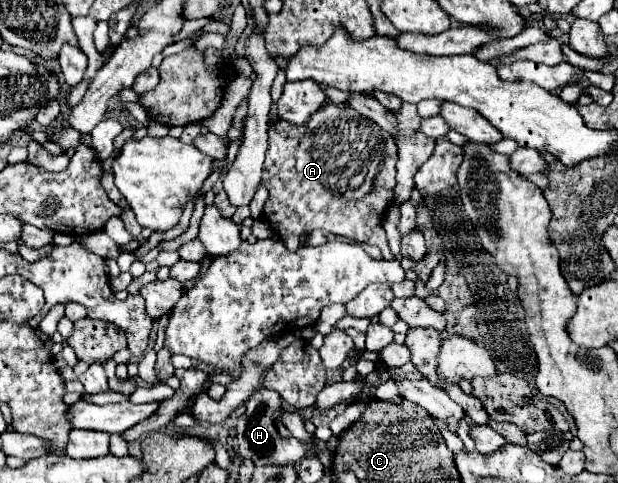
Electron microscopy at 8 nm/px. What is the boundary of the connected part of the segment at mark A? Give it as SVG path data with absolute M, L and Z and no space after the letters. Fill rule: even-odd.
M325 106L313 114L305 126L293 126L279 120L269 128L269 150L261 180L269 190L269 198L263 206L263 218L285 240L289 250L299 248L301 234L321 228L355 242L379 246L383 258L393 260L381 226L381 214L385 214L393 202L395 164L397 146L391 134L349 106ZM361 140L365 140L365 148L357 148ZM373 154L377 154L377 160ZM353 156L359 186L353 186Z

